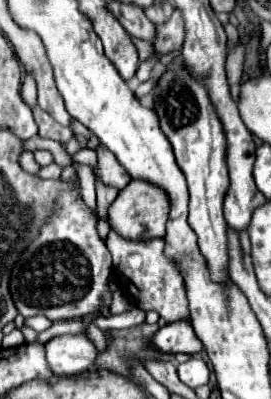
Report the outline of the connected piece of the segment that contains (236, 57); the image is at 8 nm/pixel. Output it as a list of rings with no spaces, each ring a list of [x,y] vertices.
[[[241,41],[237,43],[237,47],[231,51],[227,51],[227,79],[229,79],[229,87],[231,87],[231,95],[233,99],[237,99],[239,95],[239,81],[243,75],[243,61],[245,61],[245,47],[241,45]]]

